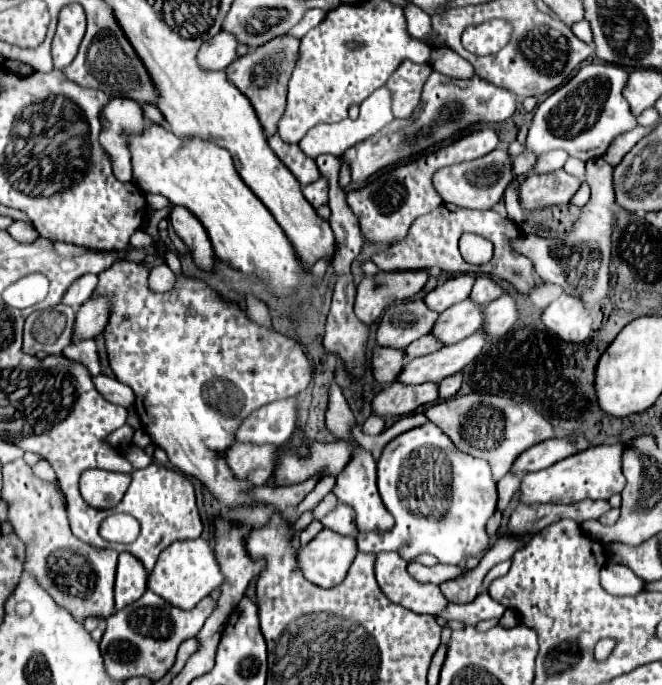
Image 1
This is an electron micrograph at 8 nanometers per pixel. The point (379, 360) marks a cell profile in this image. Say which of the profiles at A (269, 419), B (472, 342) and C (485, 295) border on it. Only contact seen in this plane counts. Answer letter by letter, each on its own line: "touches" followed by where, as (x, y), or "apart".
A: apart
B: touches (400, 371)
C: apart

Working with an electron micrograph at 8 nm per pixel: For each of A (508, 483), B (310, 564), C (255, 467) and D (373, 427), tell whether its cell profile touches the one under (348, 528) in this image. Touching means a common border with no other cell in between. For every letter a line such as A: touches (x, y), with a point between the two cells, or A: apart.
A: apart
B: touches (338, 532)
C: apart
D: apart

